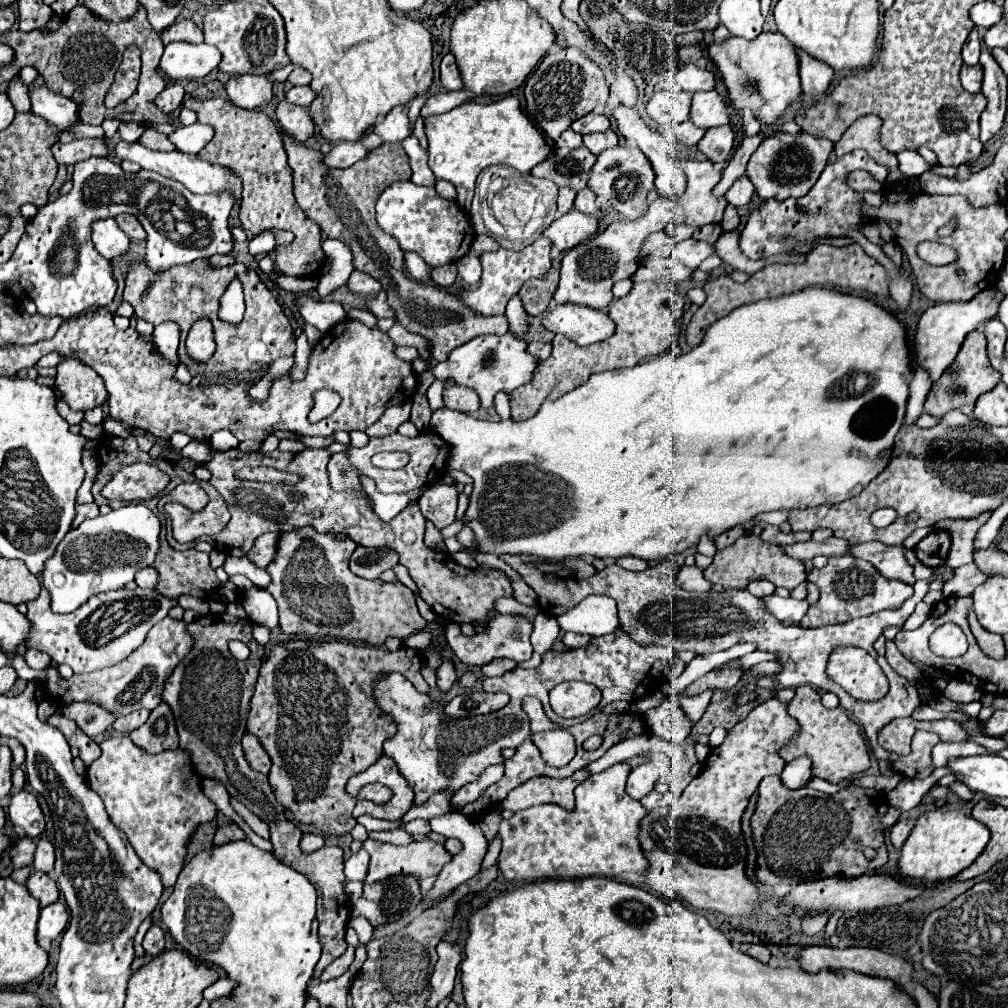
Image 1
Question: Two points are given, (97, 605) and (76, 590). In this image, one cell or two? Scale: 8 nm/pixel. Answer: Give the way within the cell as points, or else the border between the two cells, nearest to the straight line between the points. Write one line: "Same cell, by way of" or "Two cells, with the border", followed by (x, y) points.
Two cells, with the border (43, 587), (50, 595), (51, 609), (55, 613), (60, 614), (74, 612), (92, 596), (100, 592), (125, 588)

